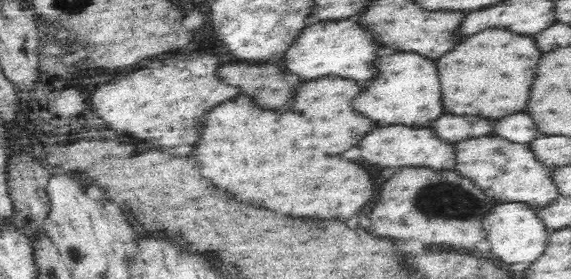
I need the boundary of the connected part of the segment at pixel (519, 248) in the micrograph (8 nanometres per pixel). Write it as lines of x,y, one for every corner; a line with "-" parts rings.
522,203
496,204
484,213
480,222
480,230
484,232
484,239
490,243
490,253
496,263
530,263
544,251
548,231
544,230
536,212

